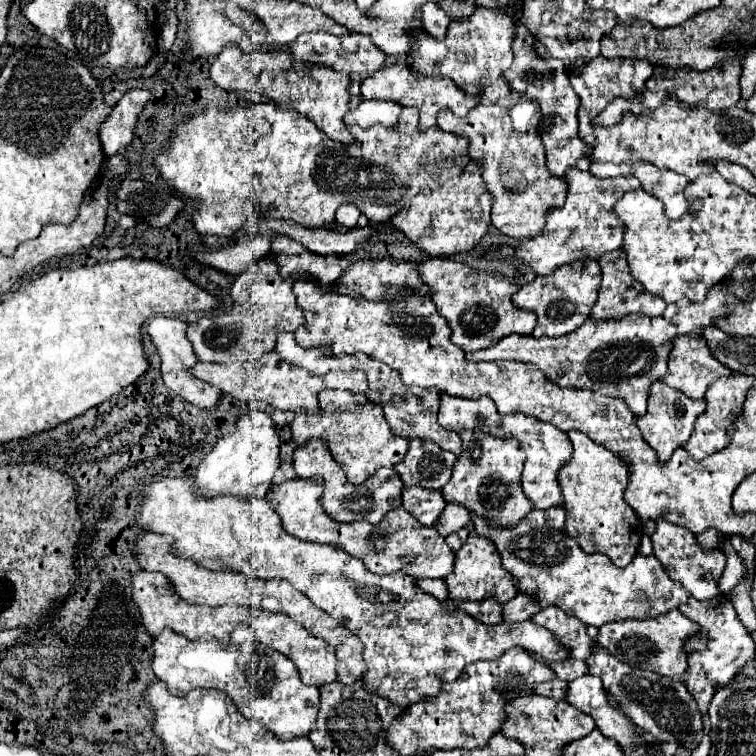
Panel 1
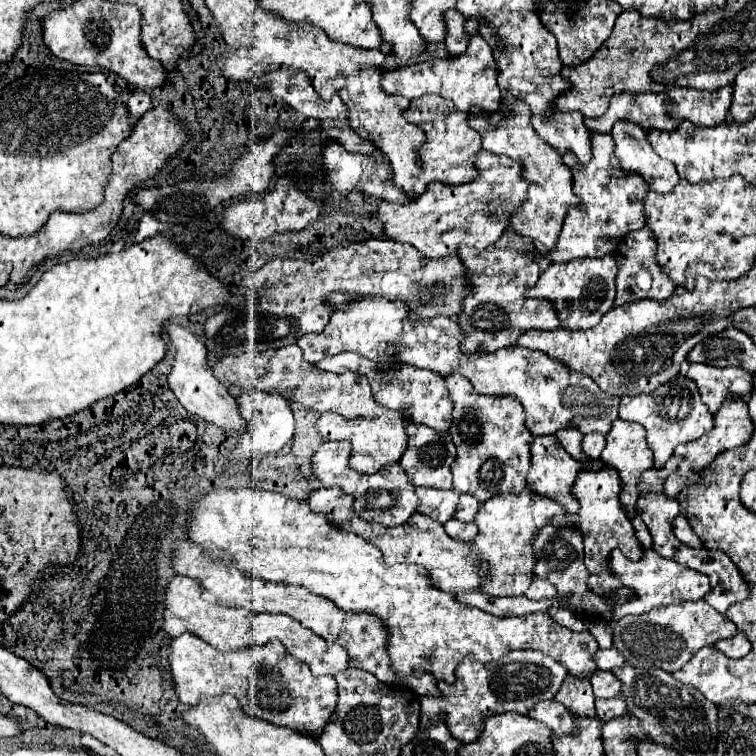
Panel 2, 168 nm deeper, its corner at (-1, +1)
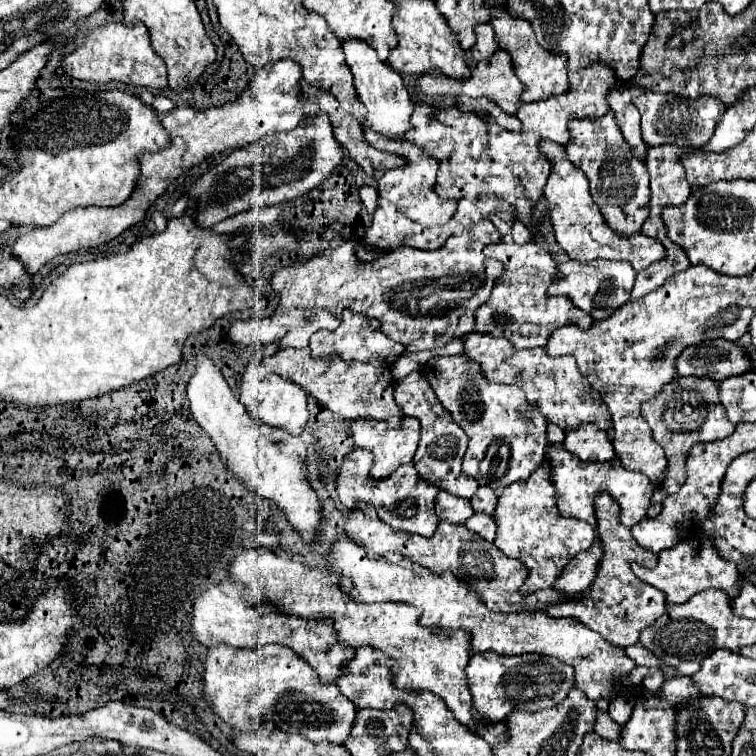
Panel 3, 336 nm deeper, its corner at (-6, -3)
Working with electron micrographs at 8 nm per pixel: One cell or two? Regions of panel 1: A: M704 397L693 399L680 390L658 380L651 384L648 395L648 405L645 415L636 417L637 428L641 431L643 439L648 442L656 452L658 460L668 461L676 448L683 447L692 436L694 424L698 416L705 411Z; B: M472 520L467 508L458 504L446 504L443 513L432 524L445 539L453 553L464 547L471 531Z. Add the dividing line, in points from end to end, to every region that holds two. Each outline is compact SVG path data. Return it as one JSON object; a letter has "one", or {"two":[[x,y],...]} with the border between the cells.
{"A":"one","B":{"two":[[470,528],[467,526],[461,527],[444,538]]}}

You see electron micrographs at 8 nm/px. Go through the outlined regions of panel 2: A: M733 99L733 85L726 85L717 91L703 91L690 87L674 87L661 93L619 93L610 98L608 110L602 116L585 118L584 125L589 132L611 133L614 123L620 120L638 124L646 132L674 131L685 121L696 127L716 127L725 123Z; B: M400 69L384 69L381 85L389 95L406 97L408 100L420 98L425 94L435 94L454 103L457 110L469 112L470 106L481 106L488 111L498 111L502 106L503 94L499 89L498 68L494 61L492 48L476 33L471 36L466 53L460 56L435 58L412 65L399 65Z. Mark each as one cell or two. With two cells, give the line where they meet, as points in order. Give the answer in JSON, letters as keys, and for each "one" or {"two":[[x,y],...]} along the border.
{"A":"one","B":"one"}

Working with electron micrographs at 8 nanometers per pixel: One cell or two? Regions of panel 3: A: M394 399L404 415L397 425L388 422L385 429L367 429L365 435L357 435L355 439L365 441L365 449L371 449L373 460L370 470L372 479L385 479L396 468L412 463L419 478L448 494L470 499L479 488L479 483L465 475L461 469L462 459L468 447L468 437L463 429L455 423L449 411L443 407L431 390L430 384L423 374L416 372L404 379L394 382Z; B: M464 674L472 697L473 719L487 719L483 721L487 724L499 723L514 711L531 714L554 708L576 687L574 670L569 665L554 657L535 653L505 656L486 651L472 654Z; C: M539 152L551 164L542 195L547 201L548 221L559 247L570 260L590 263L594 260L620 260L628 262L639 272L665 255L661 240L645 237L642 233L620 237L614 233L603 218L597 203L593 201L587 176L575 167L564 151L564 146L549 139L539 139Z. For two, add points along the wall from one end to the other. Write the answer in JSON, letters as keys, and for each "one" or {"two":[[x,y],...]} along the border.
{"A":{"two":[[404,416],[413,416],[418,420],[419,424],[419,437],[411,459],[412,462]]},"B":"one","C":"one"}

